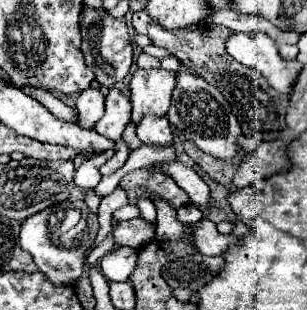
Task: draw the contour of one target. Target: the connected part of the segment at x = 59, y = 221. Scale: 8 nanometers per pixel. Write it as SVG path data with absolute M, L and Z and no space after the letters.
M81 198L69 200L69 220L65 220L65 206L55 204L53 208L45 208L33 216L29 216L21 226L21 248L33 256L37 268L45 274L45 278L55 286L73 286L85 266L85 252L93 248L95 236L99 232L97 214L87 208Z

